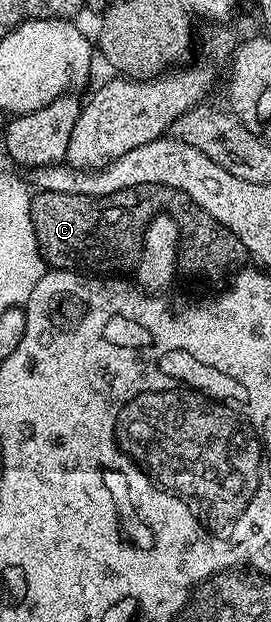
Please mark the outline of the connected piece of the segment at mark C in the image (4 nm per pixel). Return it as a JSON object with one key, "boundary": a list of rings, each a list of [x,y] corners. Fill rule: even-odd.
{"boundary":[[[147,186],[125,188],[120,192],[114,192],[108,196],[78,196],[77,194],[66,196],[64,192],[36,191],[34,193],[36,196],[33,198],[30,197],[29,203],[31,205],[31,221],[35,227],[35,237],[39,243],[39,253],[43,256],[44,261],[55,270],[78,271],[81,266],[115,266],[115,264],[121,266],[121,274],[134,269],[135,265],[139,262],[139,252],[143,248],[143,232],[153,215],[153,209],[151,209],[151,192],[152,189]]]}

